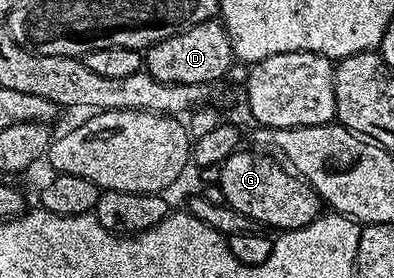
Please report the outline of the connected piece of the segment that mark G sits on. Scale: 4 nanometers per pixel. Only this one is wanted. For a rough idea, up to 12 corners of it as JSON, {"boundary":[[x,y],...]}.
{"boundary":[[257,150],[221,164],[228,207],[276,230],[322,215],[310,184]]}

